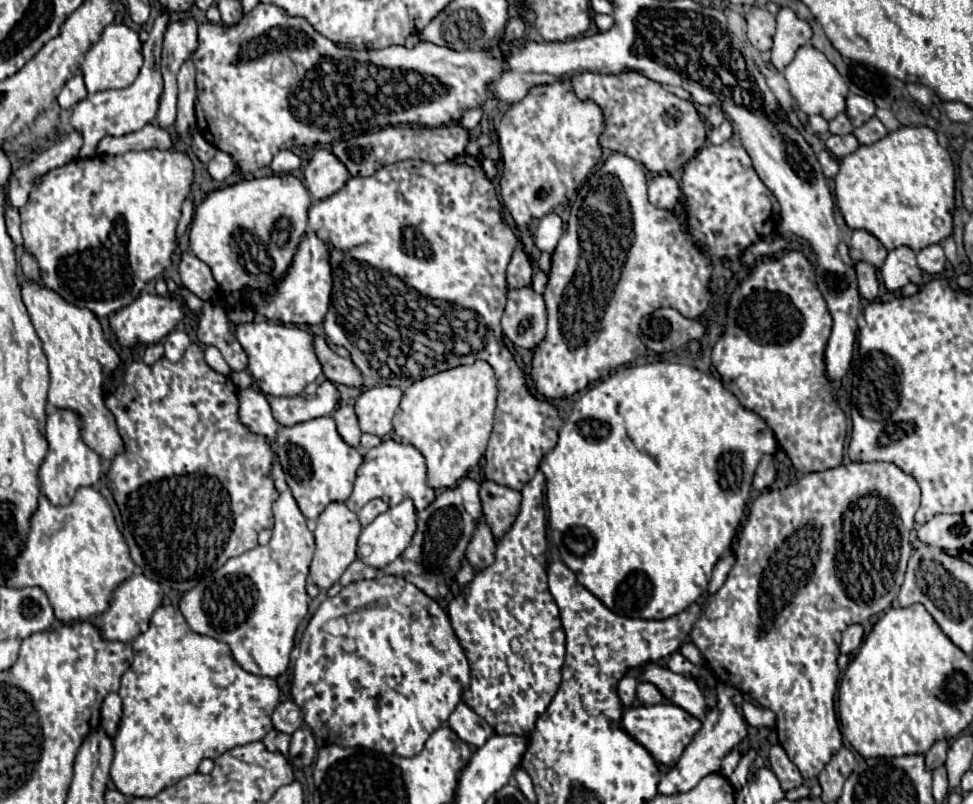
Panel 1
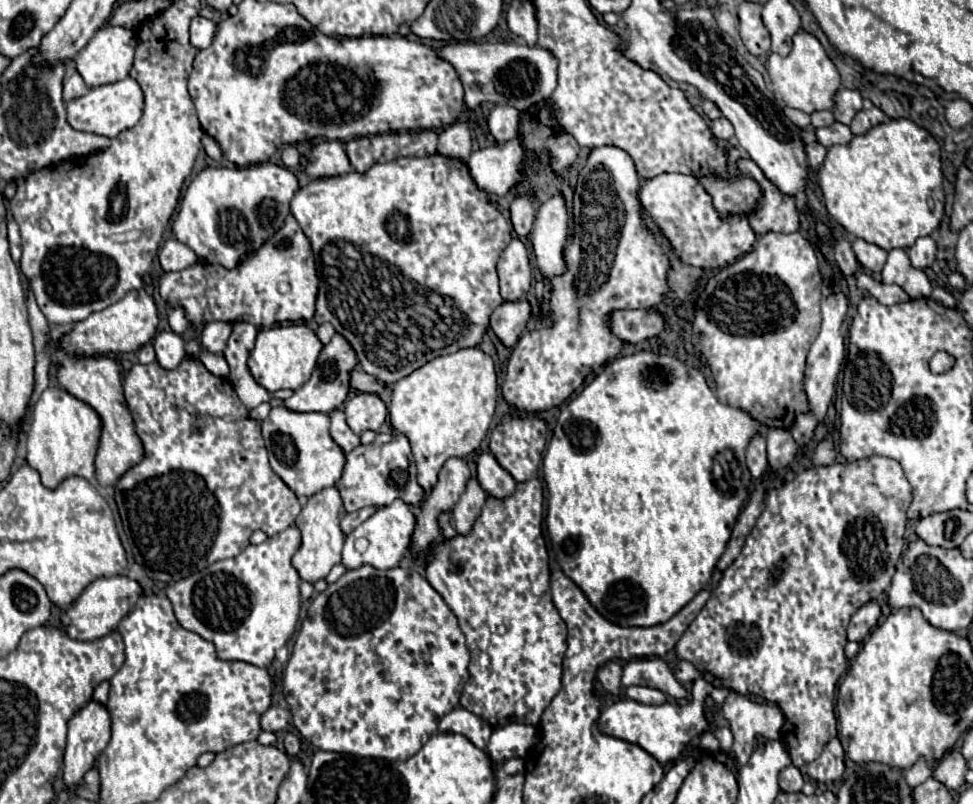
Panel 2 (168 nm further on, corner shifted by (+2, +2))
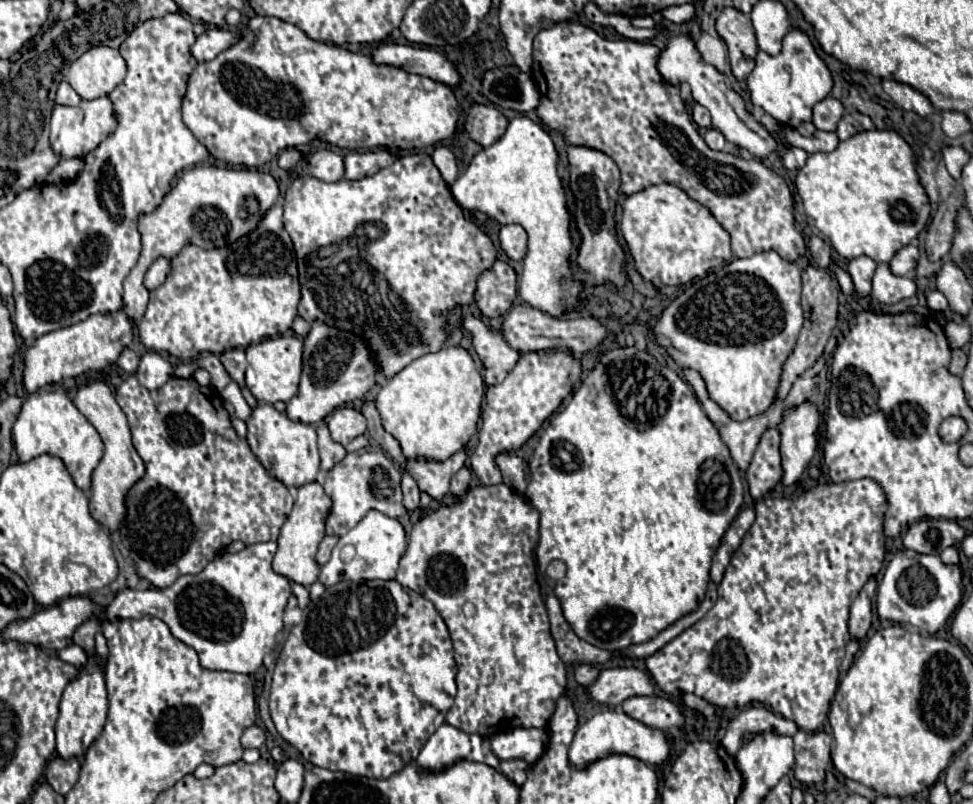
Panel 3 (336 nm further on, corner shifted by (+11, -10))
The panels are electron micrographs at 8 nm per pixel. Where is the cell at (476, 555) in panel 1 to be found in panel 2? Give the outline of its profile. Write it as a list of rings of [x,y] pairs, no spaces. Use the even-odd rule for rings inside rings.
[[[469,480],[465,494],[461,496],[461,500],[455,506],[453,512],[453,520],[455,520],[455,528],[461,536],[467,536],[475,524],[475,520],[481,514],[481,508],[485,506],[487,494],[481,490],[477,480]]]

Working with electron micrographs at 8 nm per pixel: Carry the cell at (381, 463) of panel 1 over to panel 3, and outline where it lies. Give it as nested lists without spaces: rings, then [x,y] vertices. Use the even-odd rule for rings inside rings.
[[[370,448],[366,452],[348,452],[332,470],[326,472],[324,492],[332,498],[332,510],[326,518],[326,534],[342,536],[346,534],[368,510],[378,510],[390,518],[400,518],[406,514],[402,506],[400,490],[400,466],[384,454],[380,448]]]

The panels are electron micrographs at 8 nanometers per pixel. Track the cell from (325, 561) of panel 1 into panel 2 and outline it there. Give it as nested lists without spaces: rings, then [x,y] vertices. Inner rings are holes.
[[[325,488],[307,500],[307,506],[301,510],[301,514],[295,520],[297,528],[303,534],[303,542],[301,542],[301,548],[297,550],[297,554],[293,556],[293,566],[303,580],[317,582],[321,578],[327,578],[331,568],[341,562],[345,534],[339,524],[345,514],[347,512],[343,508],[343,500],[341,500],[337,488]]]

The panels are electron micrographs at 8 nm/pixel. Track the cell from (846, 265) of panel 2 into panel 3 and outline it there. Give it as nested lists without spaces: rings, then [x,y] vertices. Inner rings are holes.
[[[812,234],[808,238],[808,250],[810,250],[812,264],[816,264],[820,268],[828,268],[828,264],[832,262],[832,248],[824,238]]]

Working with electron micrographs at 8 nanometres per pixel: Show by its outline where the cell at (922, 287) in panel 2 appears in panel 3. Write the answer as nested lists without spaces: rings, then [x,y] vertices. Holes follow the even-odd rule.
[[[880,264],[872,278],[872,298],[880,304],[892,306],[904,298],[916,294],[916,284],[908,276],[896,276],[888,270],[888,264]]]

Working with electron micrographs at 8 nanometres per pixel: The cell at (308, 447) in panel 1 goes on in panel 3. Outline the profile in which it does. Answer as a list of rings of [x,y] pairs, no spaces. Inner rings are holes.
[[[256,404],[252,408],[250,418],[246,420],[248,426],[248,444],[256,458],[264,464],[264,468],[286,486],[300,488],[304,482],[314,482],[320,472],[320,458],[316,448],[316,430],[310,424],[292,422],[286,414],[278,412],[270,404]]]

